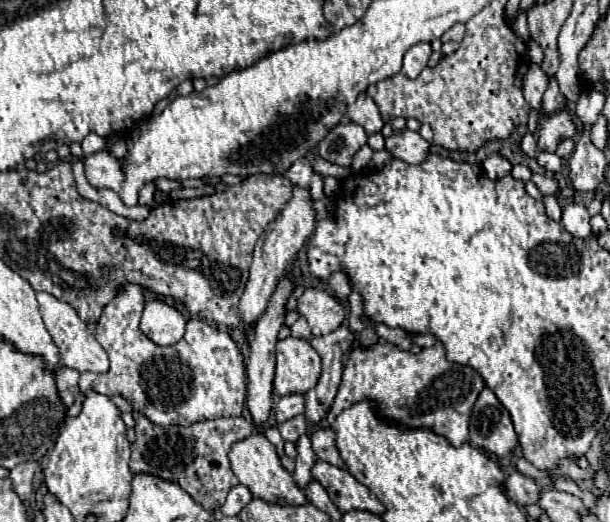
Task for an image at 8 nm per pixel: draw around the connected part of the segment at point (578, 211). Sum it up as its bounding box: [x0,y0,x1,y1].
[560,202,592,238]

